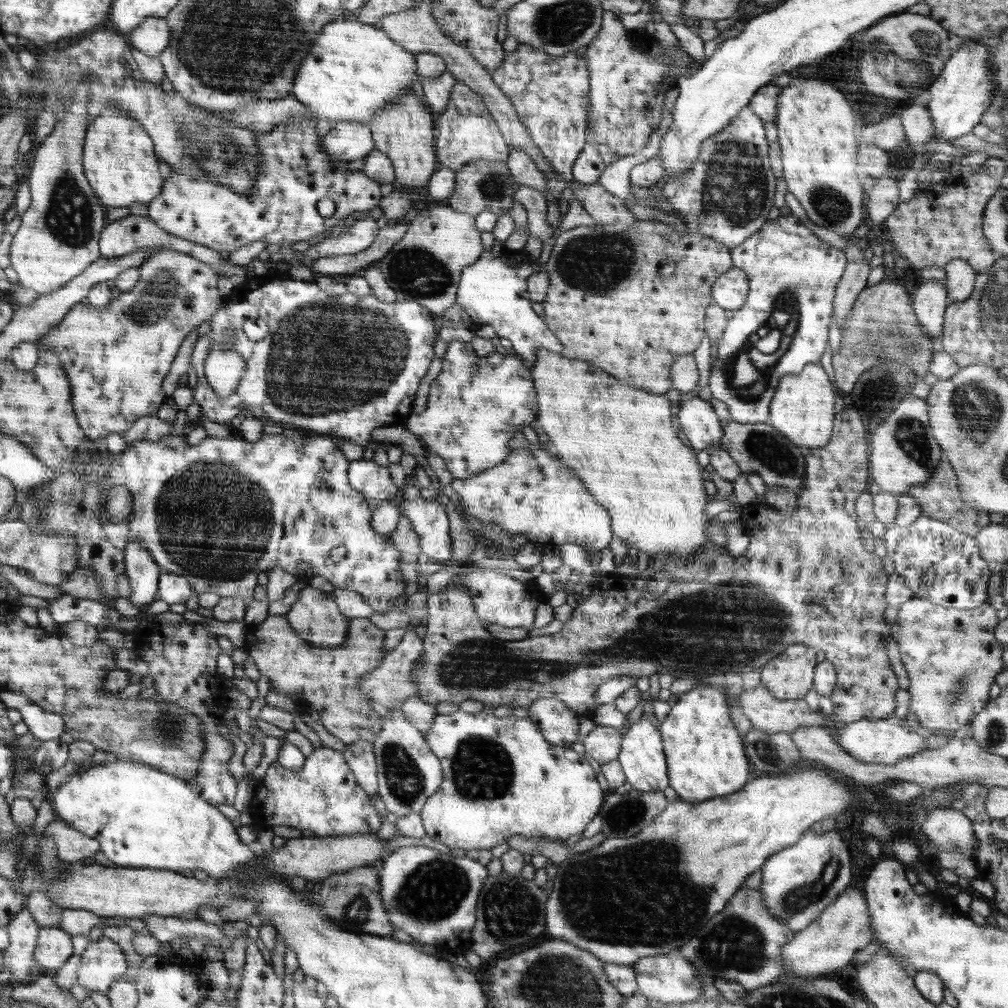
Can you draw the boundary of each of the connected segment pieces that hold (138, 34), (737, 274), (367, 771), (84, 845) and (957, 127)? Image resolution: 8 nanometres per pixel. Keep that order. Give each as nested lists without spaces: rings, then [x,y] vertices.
[[[146,17],[126,37],[133,50],[146,56],[158,57],[171,42],[172,30],[166,26],[166,18]]]
[[[733,267],[717,278],[713,285],[712,296],[720,307],[732,313],[743,308],[747,302],[749,285],[747,273]]]
[[[358,740],[358,742],[346,745],[341,753],[367,794],[372,798],[378,795],[377,762],[373,742]]]
[[[54,820],[46,828],[46,835],[53,838],[57,846],[57,855],[64,862],[73,863],[84,858],[93,858],[101,850],[98,839],[84,834],[83,831],[74,830],[62,820]]]
[[[966,38],[966,43],[958,47],[956,54],[952,54],[947,68],[932,84],[931,90],[928,91],[930,101],[925,105],[934,124],[932,141],[951,142],[954,138],[972,133],[974,127],[980,123],[982,115],[994,99],[992,93],[996,89],[990,70],[986,66],[990,48],[988,41]]]

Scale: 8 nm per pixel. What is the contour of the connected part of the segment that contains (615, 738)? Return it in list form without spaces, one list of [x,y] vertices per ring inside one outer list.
[[[611,726],[594,727],[581,742],[585,753],[590,754],[599,764],[618,758],[623,735]]]

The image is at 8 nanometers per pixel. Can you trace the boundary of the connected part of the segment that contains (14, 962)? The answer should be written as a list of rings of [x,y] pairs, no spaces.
[[[25,908],[15,916],[15,920],[7,929],[10,934],[10,946],[4,950],[7,956],[5,966],[8,965],[14,975],[10,985],[29,982],[35,978],[32,968],[39,966],[36,962],[36,947],[41,927],[36,924],[35,914]]]

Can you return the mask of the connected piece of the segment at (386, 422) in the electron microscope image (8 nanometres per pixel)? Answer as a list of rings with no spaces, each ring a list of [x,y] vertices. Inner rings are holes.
[[[287,275],[258,276],[241,282],[224,299],[214,320],[210,320],[210,326],[210,332],[198,338],[191,356],[191,364],[197,374],[193,402],[200,406],[201,416],[218,424],[228,423],[238,416],[240,410],[260,406],[268,423],[289,425],[320,435],[341,436],[362,446],[371,441],[371,430],[406,424],[420,380],[426,376],[430,362],[436,358],[434,320],[421,302],[398,298],[389,303],[374,295],[350,293],[328,296],[315,281],[296,280]],[[250,317],[260,317],[268,325],[268,335],[264,340],[252,342],[242,330],[242,324]],[[229,328],[234,329],[233,339],[226,337]],[[213,345],[236,350],[246,363],[239,385],[230,396],[219,396],[205,379],[203,364]]]

